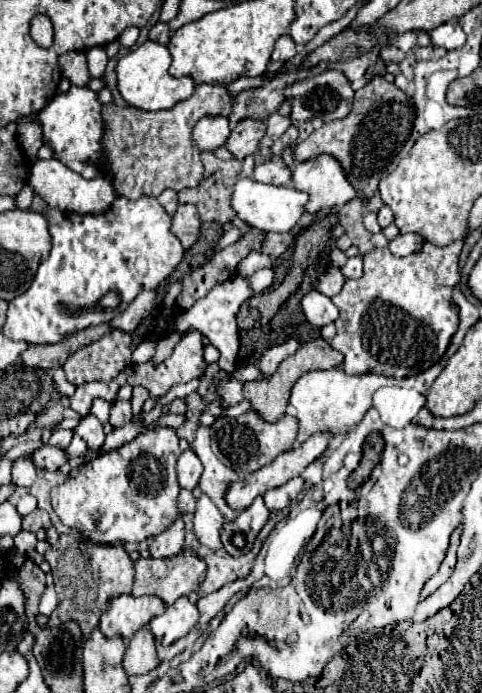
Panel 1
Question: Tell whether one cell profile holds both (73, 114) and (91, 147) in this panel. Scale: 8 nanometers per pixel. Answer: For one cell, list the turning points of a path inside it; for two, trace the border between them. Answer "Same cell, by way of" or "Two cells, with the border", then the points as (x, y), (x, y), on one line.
Same cell, by way of (78, 118), (88, 149)

